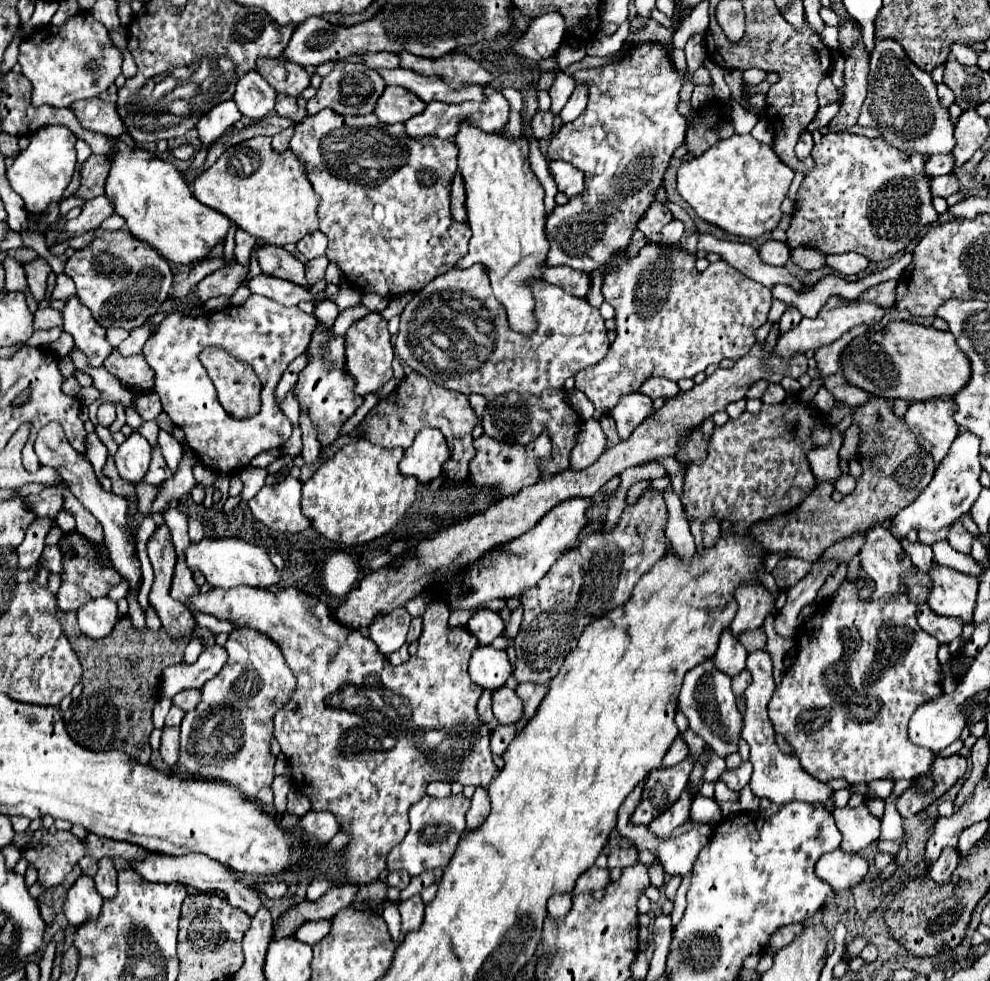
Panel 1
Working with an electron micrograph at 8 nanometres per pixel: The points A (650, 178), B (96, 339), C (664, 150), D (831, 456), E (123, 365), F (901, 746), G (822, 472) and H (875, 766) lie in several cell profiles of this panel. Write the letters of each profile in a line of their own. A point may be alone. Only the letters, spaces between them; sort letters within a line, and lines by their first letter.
A C
B
D G
E
F H

